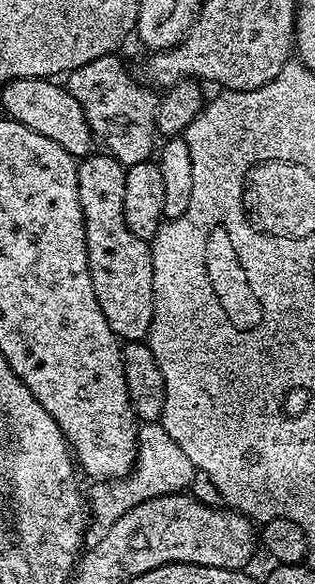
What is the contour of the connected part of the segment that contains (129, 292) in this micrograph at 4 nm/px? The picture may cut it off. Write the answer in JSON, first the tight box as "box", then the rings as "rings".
{"box":[79,152,153,343],"rings":[[[95,152],[82,159],[79,167],[79,199],[87,237],[87,259],[97,292],[97,304],[109,320],[109,328],[124,343],[141,342],[150,335],[153,320],[153,264],[151,248],[125,224],[126,169],[106,152]]]}

